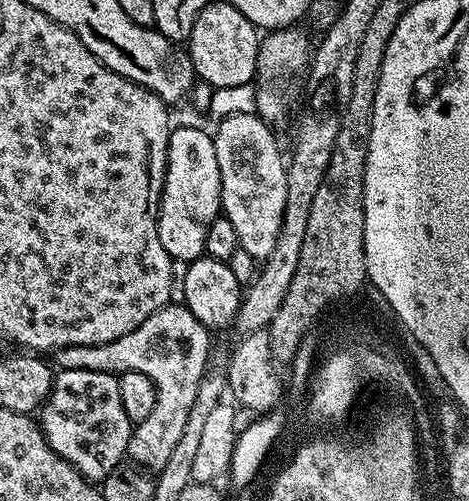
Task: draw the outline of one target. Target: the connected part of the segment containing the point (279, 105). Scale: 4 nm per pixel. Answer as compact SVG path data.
M299 25L285 26L282 30L265 33L260 40L260 51L256 61L256 77L254 79L254 87L256 86L256 106L254 106L254 110L263 122L268 123L273 128L279 128L287 120L293 102L299 103L302 98L302 87L305 85L308 67L314 53L314 42L308 39L306 31L300 29Z

